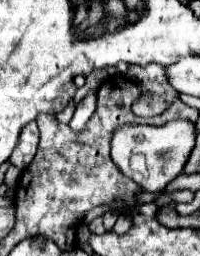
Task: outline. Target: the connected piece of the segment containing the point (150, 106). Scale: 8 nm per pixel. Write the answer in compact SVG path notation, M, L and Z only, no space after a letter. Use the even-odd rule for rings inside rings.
M145 65L129 67L127 77L143 89L143 97L133 105L133 113L141 117L151 117L163 113L163 109L177 99L177 91L167 83L163 65Z

